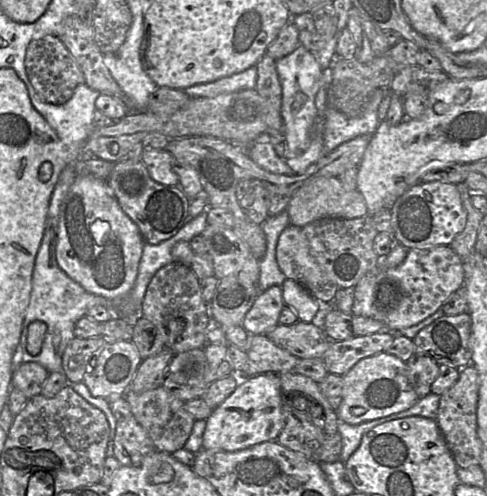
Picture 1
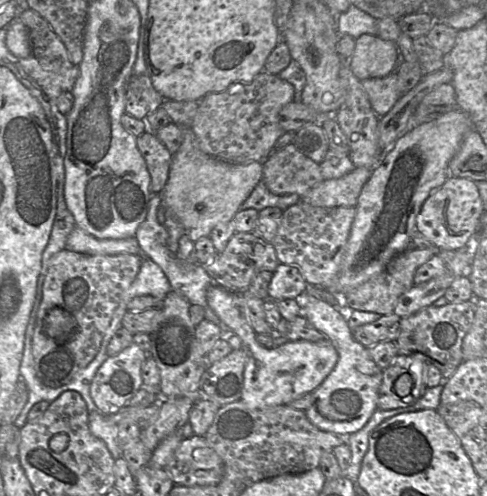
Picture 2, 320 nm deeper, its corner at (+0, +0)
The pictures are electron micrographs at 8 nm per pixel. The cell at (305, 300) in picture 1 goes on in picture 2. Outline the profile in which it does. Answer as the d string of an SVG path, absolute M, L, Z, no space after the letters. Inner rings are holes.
M308 286L304 296L300 298L301 315L325 335L336 348L339 357L335 368L313 392L313 404L306 410L306 415L317 428L347 437L360 430L378 409L378 389L383 369L373 361L368 348L354 339L347 324L346 313L307 291Z

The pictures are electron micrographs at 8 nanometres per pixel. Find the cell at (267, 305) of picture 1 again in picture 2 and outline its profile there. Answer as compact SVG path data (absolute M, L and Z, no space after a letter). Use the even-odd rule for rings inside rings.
M280 263L273 273L268 288L268 300L300 299L307 289L307 282L295 266Z

